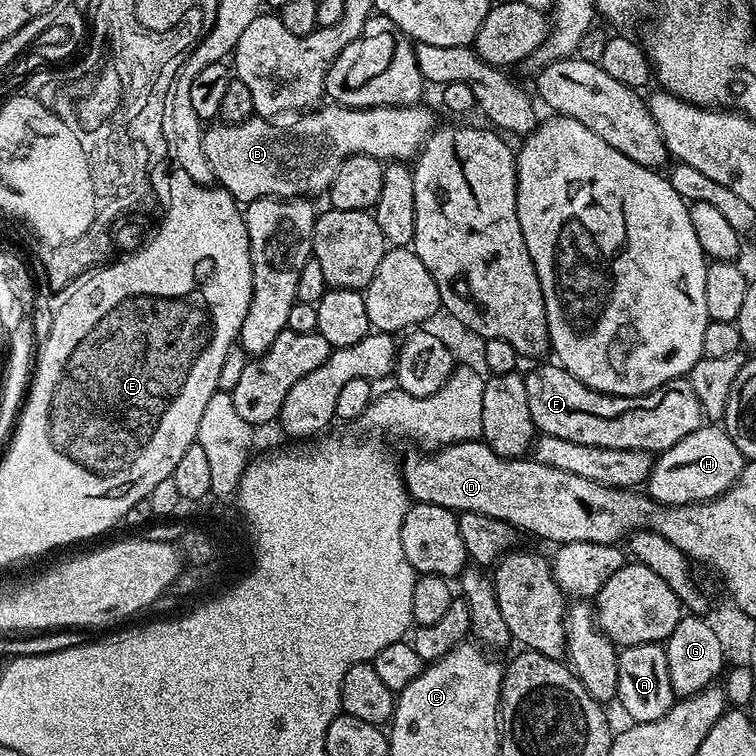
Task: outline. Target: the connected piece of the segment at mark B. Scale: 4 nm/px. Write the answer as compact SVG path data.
M328 102L284 125L264 118L239 120L237 124L216 122L205 127L202 150L215 183L241 205L267 196L282 200L316 198L319 192L327 193L347 156L372 156L381 162L411 161L428 141L433 127L431 114L420 107L343 108Z

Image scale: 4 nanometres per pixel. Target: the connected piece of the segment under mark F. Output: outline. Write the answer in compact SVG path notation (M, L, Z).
M555 362L540 364L523 373L526 382L526 402L530 406L530 418L537 433L554 438L566 438L566 442L578 442L582 446L602 446L614 450L642 450L659 454L670 450L674 442L682 442L686 434L694 434L706 417L698 402L698 394L686 378L669 380L660 388L641 396L611 396L602 394L574 378L565 368Z

